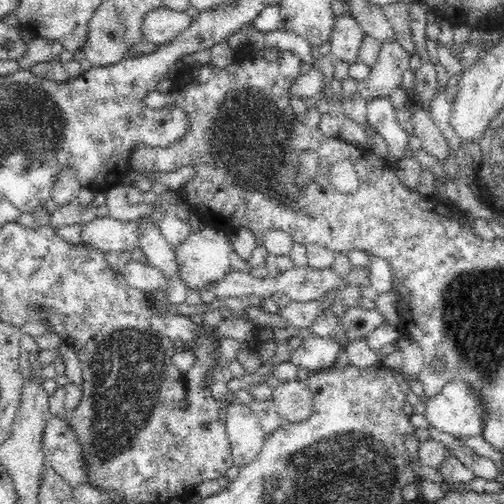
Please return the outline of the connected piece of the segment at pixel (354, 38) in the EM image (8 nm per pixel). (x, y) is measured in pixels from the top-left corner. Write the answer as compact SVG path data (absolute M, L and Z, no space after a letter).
M348 14L336 17L329 40L330 57L353 65L357 62L362 40L364 40L364 31L356 19Z

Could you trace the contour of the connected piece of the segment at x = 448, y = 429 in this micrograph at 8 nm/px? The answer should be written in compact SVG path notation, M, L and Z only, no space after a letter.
M457 379L432 399L424 399L429 425L454 437L478 436L483 431L484 403L468 381Z

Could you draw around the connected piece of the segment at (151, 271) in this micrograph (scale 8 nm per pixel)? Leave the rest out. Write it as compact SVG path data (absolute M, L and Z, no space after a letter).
M128 259L120 269L124 280L132 287L153 295L156 290L167 292L167 280L164 273L150 264Z

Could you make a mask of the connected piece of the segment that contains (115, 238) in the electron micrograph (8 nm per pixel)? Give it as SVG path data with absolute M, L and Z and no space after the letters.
M110 216L96 217L83 225L80 245L94 247L102 253L124 250L133 251L140 247L138 237L138 219L136 221L120 221Z

